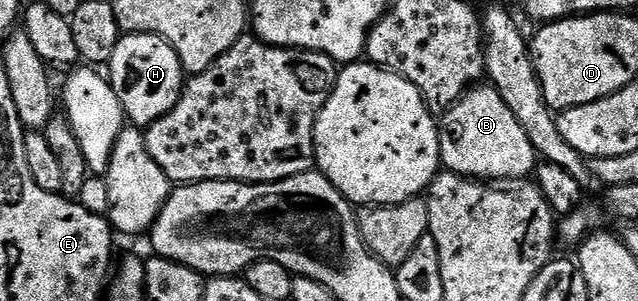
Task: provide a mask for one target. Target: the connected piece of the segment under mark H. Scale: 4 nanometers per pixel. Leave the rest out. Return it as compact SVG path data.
M122 34L119 45L115 45L115 53L111 53L111 61L107 65L109 84L115 89L115 97L125 110L126 120L134 127L142 129L150 127L159 117L171 113L181 100L183 72L181 62L158 35L126 35Z

